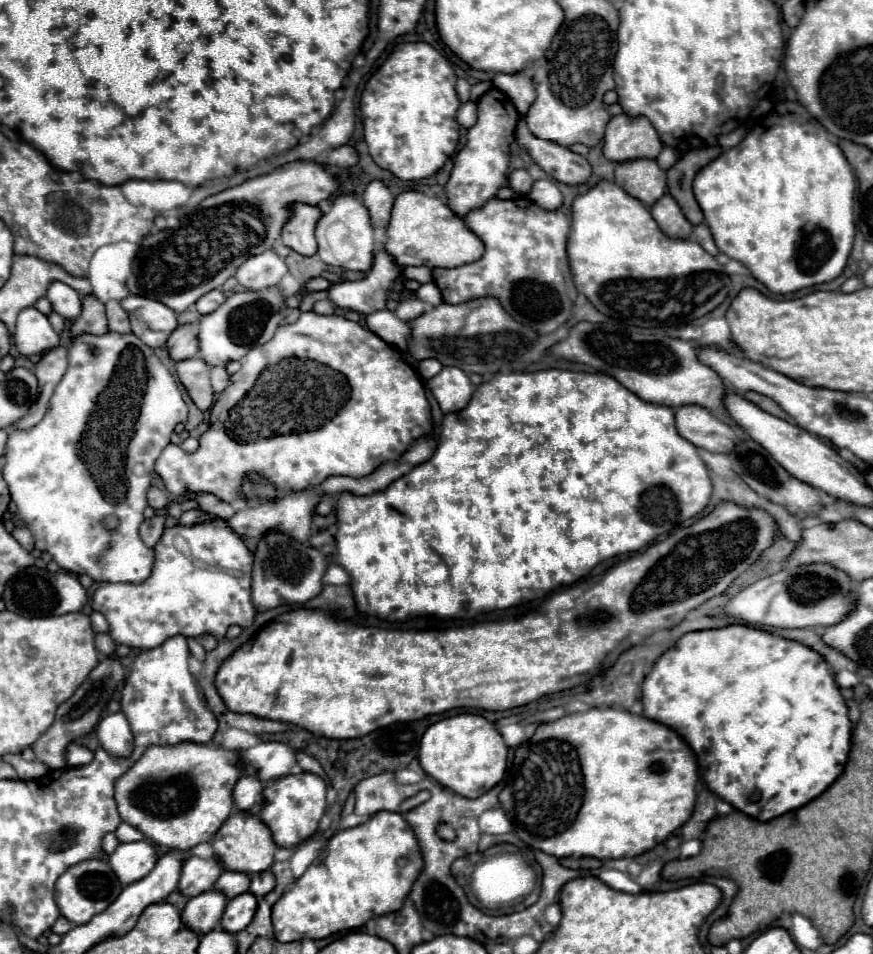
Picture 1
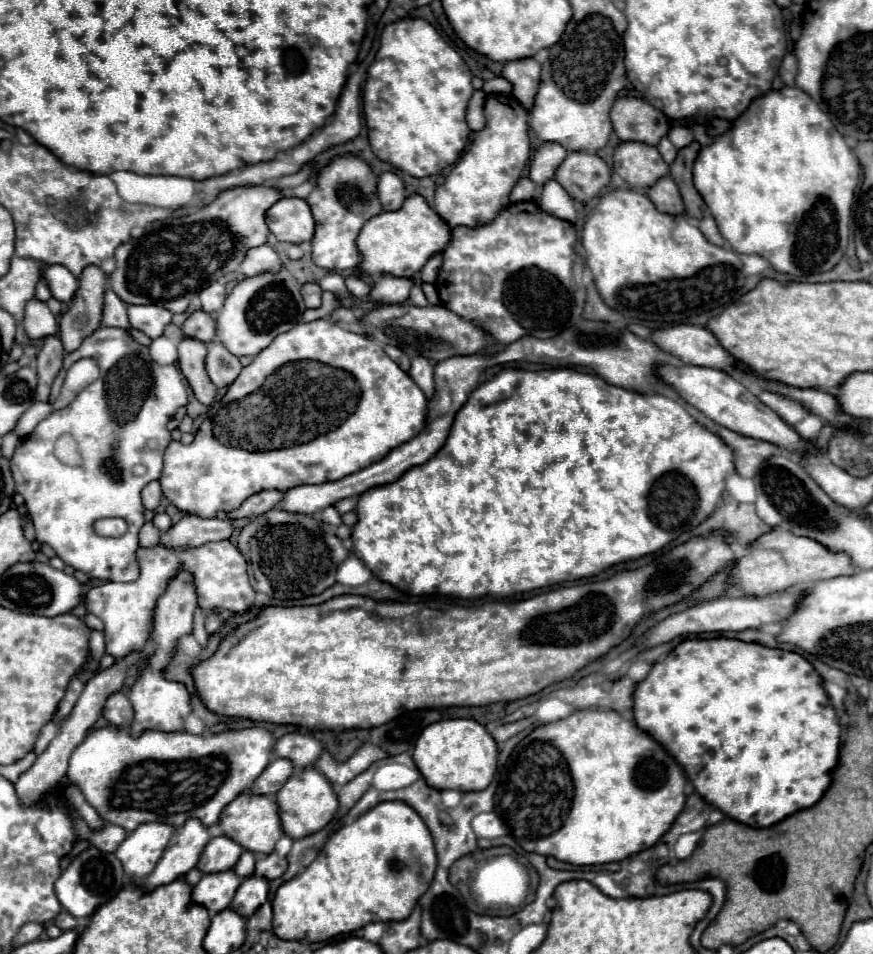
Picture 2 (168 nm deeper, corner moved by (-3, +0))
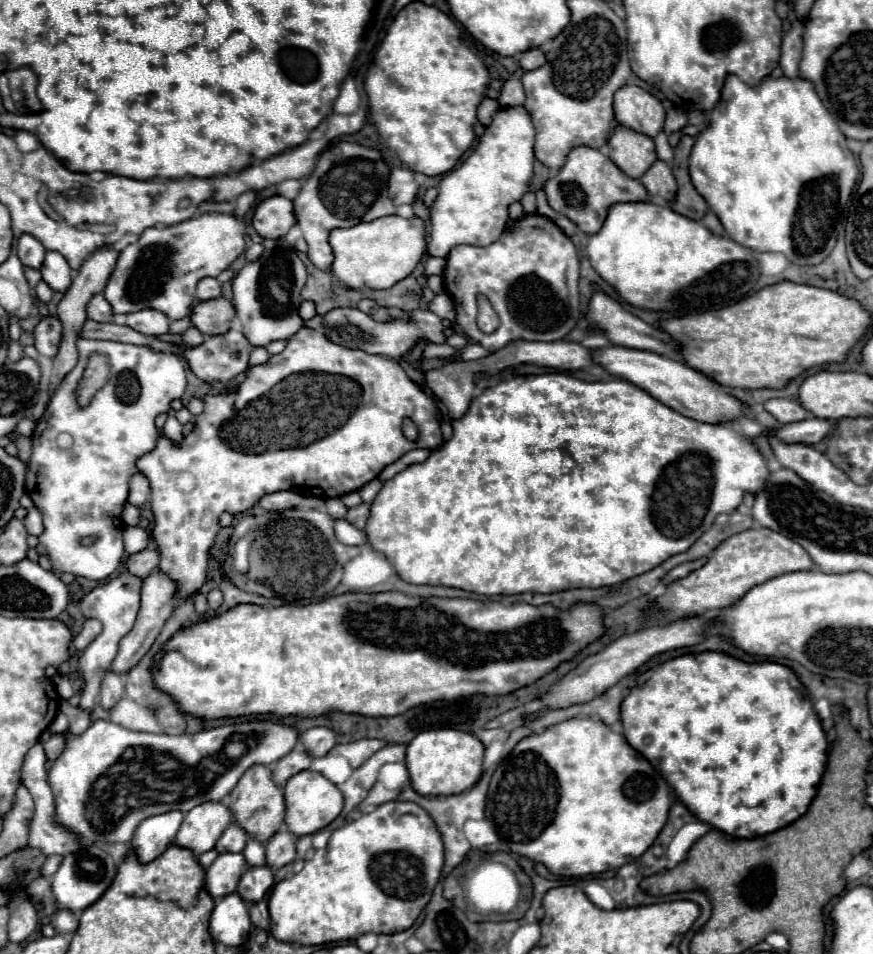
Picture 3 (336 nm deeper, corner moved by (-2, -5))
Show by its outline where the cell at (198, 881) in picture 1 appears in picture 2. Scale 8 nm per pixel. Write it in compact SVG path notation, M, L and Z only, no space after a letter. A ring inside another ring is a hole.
M218 836L210 840L198 860L202 874L214 874L214 870L232 870L244 850L230 838Z

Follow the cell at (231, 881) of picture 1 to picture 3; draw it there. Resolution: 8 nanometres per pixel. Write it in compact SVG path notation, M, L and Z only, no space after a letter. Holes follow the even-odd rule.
M249 839L243 855L247 857L247 865L263 865L265 863L265 845L257 839Z

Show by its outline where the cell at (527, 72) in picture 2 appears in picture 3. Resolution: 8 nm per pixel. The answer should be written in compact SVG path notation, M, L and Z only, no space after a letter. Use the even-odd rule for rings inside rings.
M529 49L529 51L521 53L519 57L521 57L519 67L523 67L525 71L533 71L545 63L545 53L541 49Z

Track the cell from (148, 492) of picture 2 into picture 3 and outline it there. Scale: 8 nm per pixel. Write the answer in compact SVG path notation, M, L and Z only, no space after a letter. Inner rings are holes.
M135 473L129 479L129 497L127 497L127 501L139 507L139 505L147 503L147 499L149 499L149 481L143 475Z

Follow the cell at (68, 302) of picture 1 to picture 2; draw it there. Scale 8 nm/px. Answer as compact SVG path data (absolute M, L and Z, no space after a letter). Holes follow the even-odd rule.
M56 264L48 266L44 272L44 278L56 300L68 304L70 298L74 298L78 290L78 280L64 266L56 266Z

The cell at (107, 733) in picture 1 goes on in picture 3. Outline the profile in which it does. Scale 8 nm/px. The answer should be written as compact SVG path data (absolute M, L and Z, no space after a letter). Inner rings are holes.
M107 669L103 679L101 679L101 699L99 699L99 705L105 707L105 709L111 709L123 697L123 689L125 689L123 675L117 675L115 671Z

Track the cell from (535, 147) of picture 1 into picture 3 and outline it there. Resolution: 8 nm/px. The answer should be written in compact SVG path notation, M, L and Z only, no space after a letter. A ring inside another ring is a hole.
M575 147L567 157L565 167L547 181L545 193L549 205L561 215L569 217L587 235L593 235L601 229L601 223L605 221L605 215L611 205L649 199L649 193L639 179L635 181L633 177L627 177L607 155L591 147Z

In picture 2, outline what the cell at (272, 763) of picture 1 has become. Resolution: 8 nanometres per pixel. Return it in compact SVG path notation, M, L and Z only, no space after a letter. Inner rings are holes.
M294 732L294 734L284 734L274 744L274 758L290 758L296 770L304 770L320 756L322 750L324 750L322 742L318 742L314 736L304 736Z

